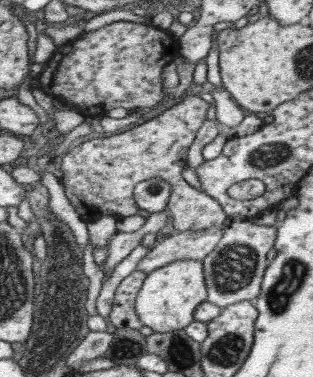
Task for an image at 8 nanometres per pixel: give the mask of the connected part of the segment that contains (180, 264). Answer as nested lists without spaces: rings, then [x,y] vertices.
[[[179,259],[163,265],[153,272],[147,273],[134,300],[137,318],[144,327],[150,327],[153,333],[168,333],[183,329],[193,320],[194,310],[206,299],[201,261],[193,259]]]

